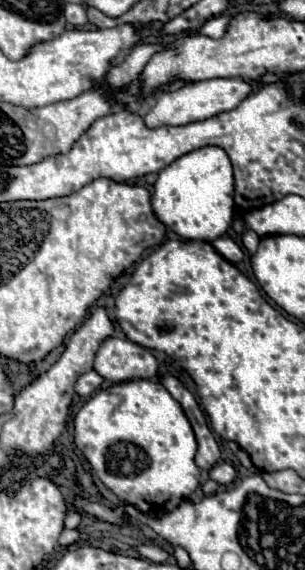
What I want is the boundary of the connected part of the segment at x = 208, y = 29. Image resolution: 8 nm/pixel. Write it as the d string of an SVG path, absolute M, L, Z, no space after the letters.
M217 16L217 18L207 20L207 22L201 26L199 32L201 32L202 35L219 39L223 37L223 34L225 34L227 24L229 24L229 16Z

